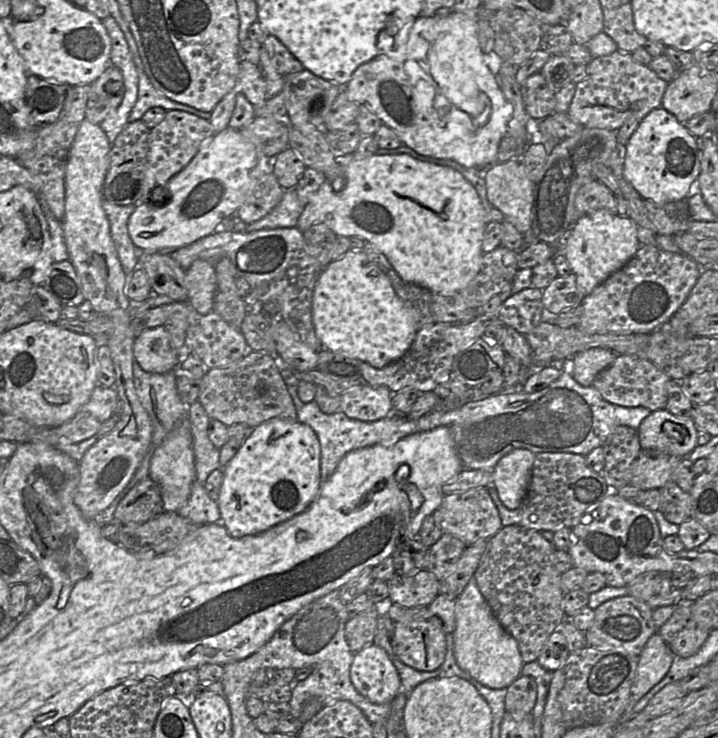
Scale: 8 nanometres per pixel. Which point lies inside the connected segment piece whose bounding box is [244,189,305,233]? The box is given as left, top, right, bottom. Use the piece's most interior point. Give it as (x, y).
(287, 212)

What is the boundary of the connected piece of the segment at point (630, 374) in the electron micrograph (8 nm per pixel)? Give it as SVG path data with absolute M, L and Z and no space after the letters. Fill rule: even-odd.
M617 355L615 361L599 372L592 386L609 403L622 407L645 407L657 411L667 404L667 383L671 379L652 362L637 356Z

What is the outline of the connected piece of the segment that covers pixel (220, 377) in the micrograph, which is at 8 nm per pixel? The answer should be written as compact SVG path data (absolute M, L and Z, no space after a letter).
M252 351L228 366L209 369L201 378L198 401L210 419L216 419L228 427L242 423L254 429L274 418L296 421L295 405L280 369L274 356Z

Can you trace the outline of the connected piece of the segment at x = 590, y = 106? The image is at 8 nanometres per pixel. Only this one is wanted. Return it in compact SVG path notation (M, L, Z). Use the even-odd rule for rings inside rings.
M616 51L593 58L587 65L585 78L577 84L567 114L583 127L618 131L628 120L641 121L652 110L661 107L668 83L651 68L632 59L630 53Z

